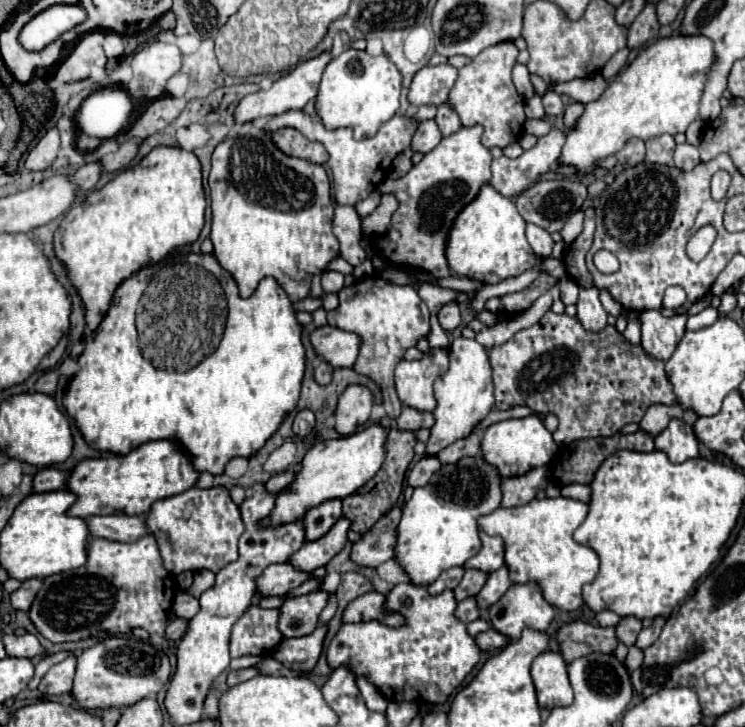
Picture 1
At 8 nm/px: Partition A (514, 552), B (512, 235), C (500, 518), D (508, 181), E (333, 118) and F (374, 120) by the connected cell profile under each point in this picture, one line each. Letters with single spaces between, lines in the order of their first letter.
A C
B
D
E F

